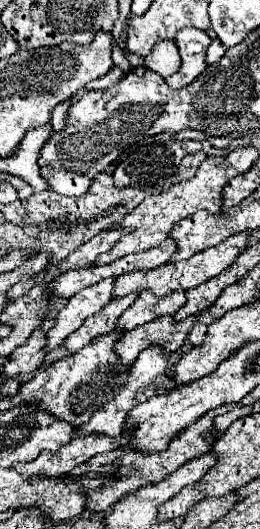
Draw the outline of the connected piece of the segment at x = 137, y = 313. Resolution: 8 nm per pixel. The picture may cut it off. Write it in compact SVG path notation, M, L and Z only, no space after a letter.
M143 290L137 300L133 302L131 308L127 308L119 322L117 322L117 328L119 330L131 330L135 326L141 326L145 322L151 322L159 316L165 316L165 314L175 314L183 304L187 302L187 296L185 296L185 290L177 290L173 294L167 294L163 298L155 296L151 290Z

